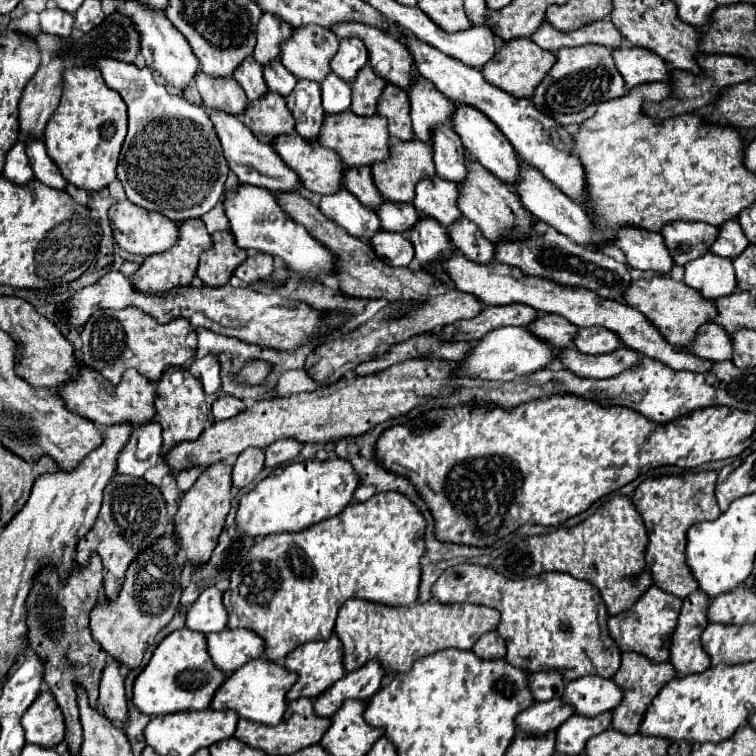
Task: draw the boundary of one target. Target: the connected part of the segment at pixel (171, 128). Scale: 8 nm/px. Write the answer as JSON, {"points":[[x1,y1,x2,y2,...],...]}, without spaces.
{"points":[[97,58,93,66,101,72,105,84,121,94,129,108,129,132,117,166,117,178,127,198,175,222,201,218,209,212,223,196,229,166,207,112,185,102,183,96,169,94,165,86,153,80,149,68,137,68,113,58]]}

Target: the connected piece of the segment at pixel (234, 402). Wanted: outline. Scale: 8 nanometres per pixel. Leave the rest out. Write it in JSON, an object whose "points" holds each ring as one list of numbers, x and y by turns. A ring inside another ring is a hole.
{"points":[[221,396,213,402,211,414,215,420,227,420,227,418,233,418,235,414,239,414,241,410,245,410,243,400,235,398,235,396]]}

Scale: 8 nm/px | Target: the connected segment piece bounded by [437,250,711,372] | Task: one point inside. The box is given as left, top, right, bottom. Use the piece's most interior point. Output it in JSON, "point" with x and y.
{"point":[494,284]}

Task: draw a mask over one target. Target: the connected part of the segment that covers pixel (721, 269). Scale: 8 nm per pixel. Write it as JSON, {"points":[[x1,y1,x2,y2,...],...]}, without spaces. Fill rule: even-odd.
{"points":[[707,252,701,260,693,260,693,264,685,266,685,284,701,292,707,300,723,298,737,288,731,260,715,256,713,252]]}

